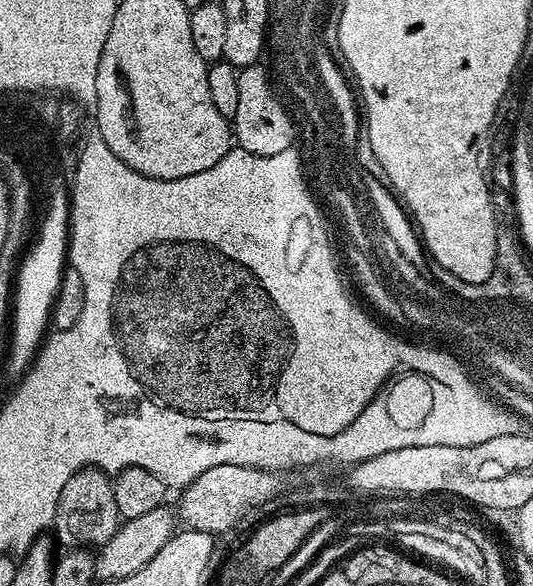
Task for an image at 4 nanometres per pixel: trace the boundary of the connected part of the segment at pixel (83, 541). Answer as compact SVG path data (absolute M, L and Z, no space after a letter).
M90 467L80 469L63 487L51 529L56 542L64 548L100 547L115 535L120 522L112 478L101 469Z

